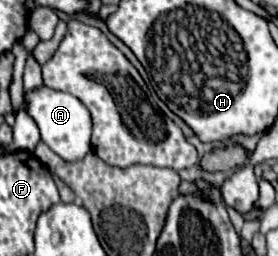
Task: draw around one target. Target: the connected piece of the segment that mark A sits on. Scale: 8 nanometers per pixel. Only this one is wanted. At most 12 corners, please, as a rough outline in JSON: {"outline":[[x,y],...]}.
{"outline":[[47,86],[25,94],[41,140],[63,160],[91,152],[89,110]]}

